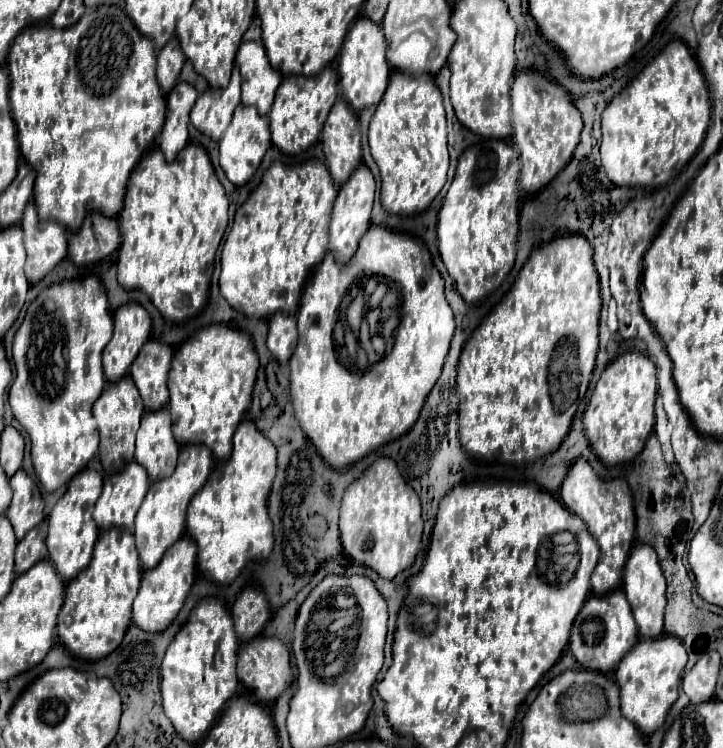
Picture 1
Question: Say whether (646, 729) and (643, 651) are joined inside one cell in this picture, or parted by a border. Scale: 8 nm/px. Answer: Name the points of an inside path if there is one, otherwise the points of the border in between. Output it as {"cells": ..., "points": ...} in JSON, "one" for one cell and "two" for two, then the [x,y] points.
{"cells":"one","points":[[638,717],[647,679],[633,672]]}

